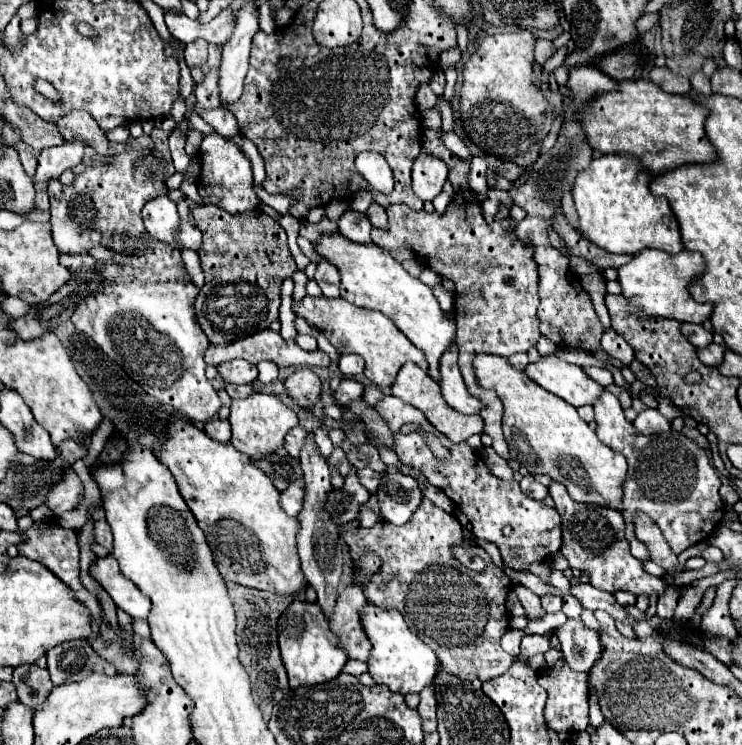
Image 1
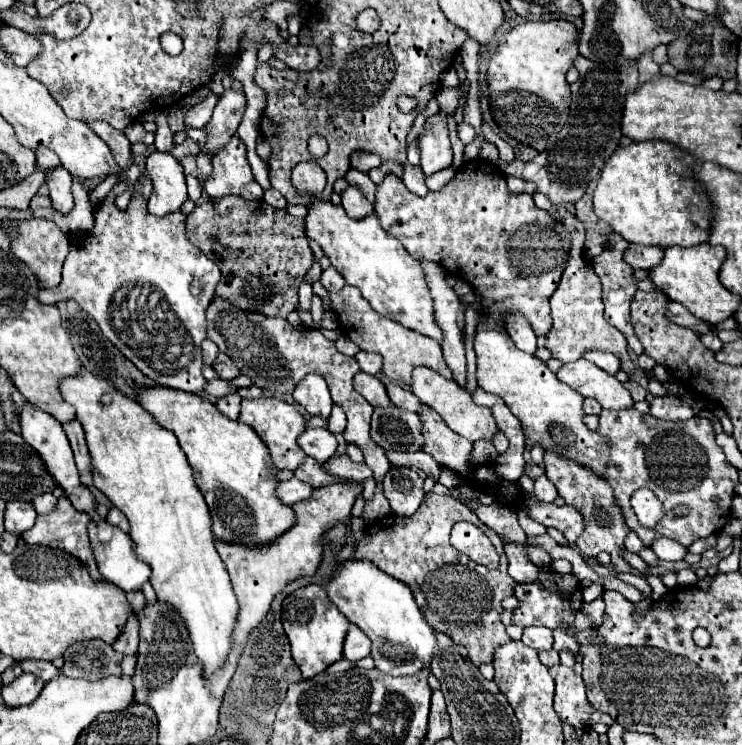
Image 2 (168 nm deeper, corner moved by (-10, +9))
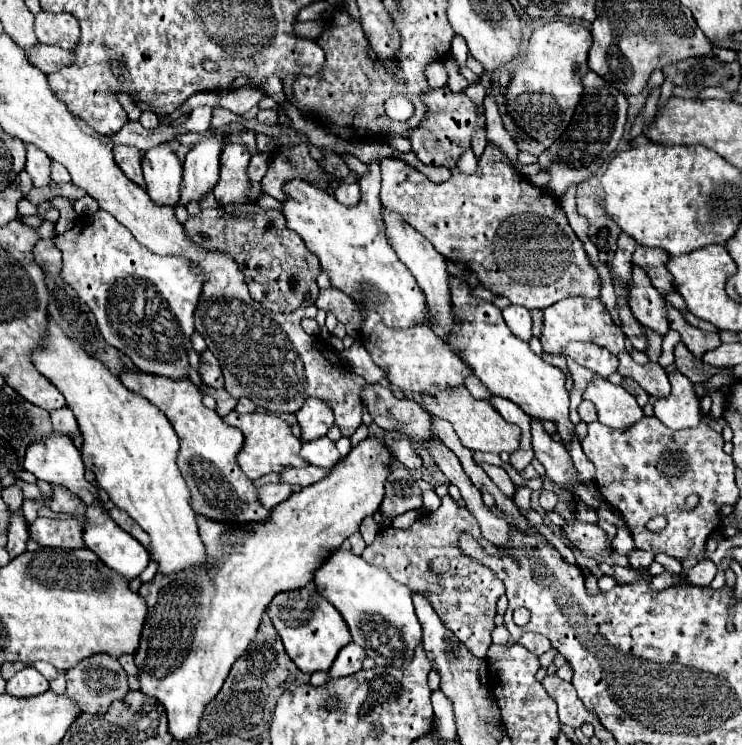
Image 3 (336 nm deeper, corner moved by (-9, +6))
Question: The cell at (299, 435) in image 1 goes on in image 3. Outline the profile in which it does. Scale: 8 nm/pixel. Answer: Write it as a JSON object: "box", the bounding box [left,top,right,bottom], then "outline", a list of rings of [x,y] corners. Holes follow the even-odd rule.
{"box":[299,437,339,467],"outline":[[[319,437],[313,441],[305,441],[299,455],[317,467],[335,467],[339,461],[339,451],[329,437]]]}

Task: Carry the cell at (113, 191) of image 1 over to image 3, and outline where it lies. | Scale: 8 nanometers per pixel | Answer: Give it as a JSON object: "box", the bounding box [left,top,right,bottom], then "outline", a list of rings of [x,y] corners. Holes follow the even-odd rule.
{"box":[25,147,53,187],"outline":[[[27,147],[27,167],[25,167],[25,171],[31,175],[31,181],[33,181],[35,187],[53,185],[49,163],[51,163],[51,159],[43,151],[39,151],[37,147]]]}

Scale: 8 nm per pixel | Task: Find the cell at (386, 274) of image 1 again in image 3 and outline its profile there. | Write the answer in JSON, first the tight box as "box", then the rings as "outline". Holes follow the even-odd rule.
{"box":[283,161,427,329],"outline":[[[377,161],[371,163],[371,173],[361,177],[361,201],[355,207],[341,205],[331,193],[321,191],[301,179],[287,183],[287,195],[289,201],[283,203],[287,227],[299,233],[309,251],[319,257],[321,269],[329,275],[333,287],[339,287],[365,307],[371,305],[381,315],[381,321],[391,329],[409,329],[421,325],[427,311],[425,295],[387,241],[381,215],[383,205],[379,203]]]}

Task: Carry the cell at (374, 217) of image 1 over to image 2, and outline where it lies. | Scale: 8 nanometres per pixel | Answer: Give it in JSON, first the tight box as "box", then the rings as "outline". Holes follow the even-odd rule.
{"box":[344,168,376,204],"outline":[[[350,168],[350,172],[348,172],[344,178],[346,178],[348,184],[356,186],[356,188],[358,188],[358,190],[360,190],[360,192],[374,204],[374,190],[376,190],[376,186],[374,186],[374,182],[368,178],[368,174]]]}

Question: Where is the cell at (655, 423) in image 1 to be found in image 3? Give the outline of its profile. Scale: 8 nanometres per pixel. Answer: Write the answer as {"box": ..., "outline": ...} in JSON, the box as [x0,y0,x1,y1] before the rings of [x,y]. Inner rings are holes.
{"box":[653,371,699,429],"outline":[[[679,371],[668,374],[671,395],[653,403],[655,417],[669,429],[687,429],[699,425],[699,399],[693,393],[693,383]]]}

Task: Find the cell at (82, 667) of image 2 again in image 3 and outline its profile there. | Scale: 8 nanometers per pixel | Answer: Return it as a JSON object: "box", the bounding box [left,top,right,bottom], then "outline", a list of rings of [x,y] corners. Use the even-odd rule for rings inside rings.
{"box":[65,653,129,713],"outline":[[[97,653],[79,661],[75,667],[65,671],[65,677],[67,677],[67,695],[71,695],[71,699],[77,699],[77,703],[87,713],[105,713],[113,701],[123,699],[123,695],[129,691],[125,669],[115,657],[107,653]]]}

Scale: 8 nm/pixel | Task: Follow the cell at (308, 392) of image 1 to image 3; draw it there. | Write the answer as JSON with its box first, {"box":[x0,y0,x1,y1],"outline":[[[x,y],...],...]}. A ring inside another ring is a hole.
{"box":[295,397,333,441],"outline":[[[317,397],[305,399],[303,407],[295,413],[303,431],[303,441],[311,441],[315,437],[323,437],[327,429],[333,425],[331,407]]]}

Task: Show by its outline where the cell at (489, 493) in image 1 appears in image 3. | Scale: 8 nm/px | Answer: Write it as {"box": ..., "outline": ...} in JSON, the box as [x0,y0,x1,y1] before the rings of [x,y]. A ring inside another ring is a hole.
{"box":[561,519,613,555],"outline":[[[579,519],[573,521],[565,521],[565,525],[561,527],[563,535],[567,541],[571,541],[577,549],[587,551],[591,555],[599,553],[599,555],[611,555],[613,551],[607,549],[607,535],[599,525],[591,525],[591,523],[583,523]]]}

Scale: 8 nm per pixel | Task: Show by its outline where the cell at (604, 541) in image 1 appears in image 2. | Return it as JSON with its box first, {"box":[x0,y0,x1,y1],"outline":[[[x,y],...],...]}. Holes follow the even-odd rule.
{"box":[544,452,632,572],"outline":[[[544,452],[544,468],[546,468],[548,480],[556,486],[558,494],[566,500],[566,504],[574,506],[584,516],[586,530],[576,540],[576,546],[580,548],[580,552],[586,554],[586,558],[596,558],[598,552],[606,550],[608,554],[612,554],[612,568],[616,572],[632,572],[632,566],[624,562],[622,556],[618,554],[618,550],[624,546],[628,526],[624,522],[624,516],[620,512],[620,506],[614,500],[614,494],[608,482],[600,480],[600,476],[594,474],[590,468],[584,468],[584,464],[576,460],[568,460],[564,456],[552,456],[550,452]]]}

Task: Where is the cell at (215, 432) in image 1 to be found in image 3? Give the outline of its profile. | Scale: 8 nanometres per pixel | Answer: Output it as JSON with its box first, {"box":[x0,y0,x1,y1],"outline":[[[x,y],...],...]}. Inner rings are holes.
{"box":[203,387,237,417],"outline":[[[205,387],[203,391],[205,391],[205,393],[211,393],[211,395],[215,397],[215,401],[217,401],[217,409],[215,409],[215,411],[217,411],[221,417],[229,415],[229,413],[235,409],[235,405],[237,405],[237,399],[235,399],[233,395],[229,395],[225,389]]]}

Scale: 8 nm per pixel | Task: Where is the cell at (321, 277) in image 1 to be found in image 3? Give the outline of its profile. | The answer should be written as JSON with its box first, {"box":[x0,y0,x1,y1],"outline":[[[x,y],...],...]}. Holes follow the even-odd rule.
{"box":[315,287,363,337],"outline":[[[337,287],[321,289],[315,305],[319,309],[335,313],[337,319],[347,327],[347,333],[351,337],[357,337],[361,321],[363,321],[363,315],[359,315],[359,307],[355,307],[353,299],[349,299],[341,289],[337,289]]]}

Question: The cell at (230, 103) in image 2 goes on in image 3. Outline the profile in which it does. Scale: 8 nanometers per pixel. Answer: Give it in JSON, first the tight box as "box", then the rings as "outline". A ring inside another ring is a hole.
{"box":[179,129,225,205],"outline":[[[213,129],[209,137],[195,143],[183,163],[183,195],[179,205],[199,201],[219,181],[219,159],[225,145],[221,129]]]}

